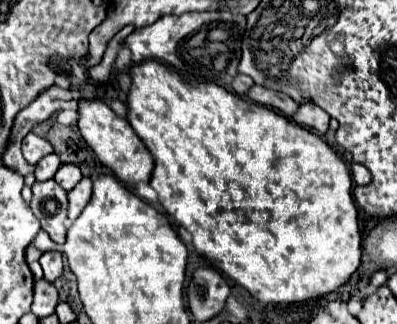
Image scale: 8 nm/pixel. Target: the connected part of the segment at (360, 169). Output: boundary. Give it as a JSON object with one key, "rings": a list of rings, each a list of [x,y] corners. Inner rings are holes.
{"rings":[[[352,163],[350,171],[352,171],[352,177],[354,177],[356,185],[366,185],[366,183],[370,183],[370,179],[372,179],[372,177],[370,177],[370,171],[368,171],[364,165]]]}

